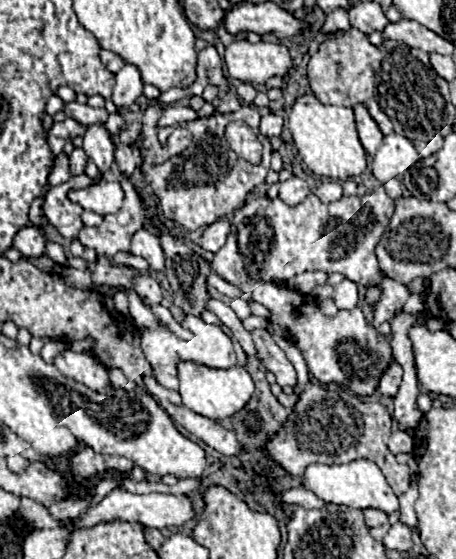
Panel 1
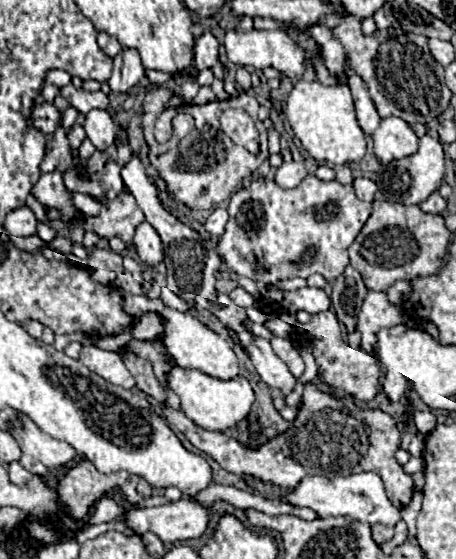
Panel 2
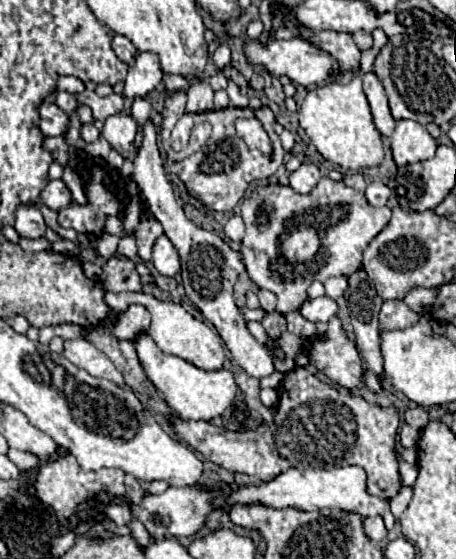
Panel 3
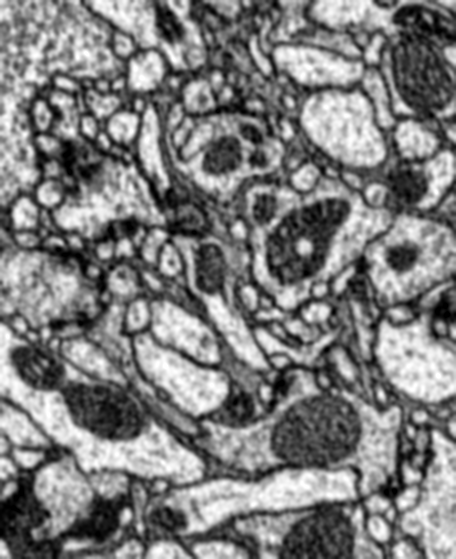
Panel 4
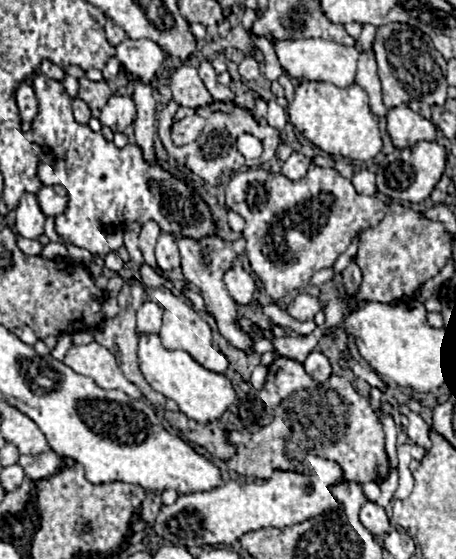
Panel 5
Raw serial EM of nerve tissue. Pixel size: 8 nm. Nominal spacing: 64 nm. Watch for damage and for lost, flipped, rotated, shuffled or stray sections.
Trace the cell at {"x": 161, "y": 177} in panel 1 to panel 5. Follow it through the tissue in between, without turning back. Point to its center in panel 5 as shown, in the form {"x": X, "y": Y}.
{"x": 215, "y": 156}

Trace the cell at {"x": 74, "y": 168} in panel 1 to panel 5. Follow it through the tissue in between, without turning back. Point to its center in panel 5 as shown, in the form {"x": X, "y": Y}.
{"x": 82, "y": 112}

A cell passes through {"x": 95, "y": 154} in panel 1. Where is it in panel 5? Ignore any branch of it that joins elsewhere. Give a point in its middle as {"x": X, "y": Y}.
{"x": 119, "y": 114}

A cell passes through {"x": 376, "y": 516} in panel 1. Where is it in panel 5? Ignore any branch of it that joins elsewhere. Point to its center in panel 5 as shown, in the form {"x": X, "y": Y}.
{"x": 373, "y": 517}

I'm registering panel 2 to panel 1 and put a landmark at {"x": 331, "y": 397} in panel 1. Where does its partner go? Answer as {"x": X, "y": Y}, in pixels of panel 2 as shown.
{"x": 333, "y": 412}

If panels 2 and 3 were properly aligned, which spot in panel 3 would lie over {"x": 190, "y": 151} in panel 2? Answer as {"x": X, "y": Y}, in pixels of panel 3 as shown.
{"x": 204, "y": 157}

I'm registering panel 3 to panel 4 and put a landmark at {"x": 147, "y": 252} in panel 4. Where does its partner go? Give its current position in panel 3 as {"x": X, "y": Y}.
{"x": 147, "y": 252}

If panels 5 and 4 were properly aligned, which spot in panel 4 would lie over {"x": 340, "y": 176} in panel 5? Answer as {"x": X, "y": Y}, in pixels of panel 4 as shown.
{"x": 348, "y": 185}

